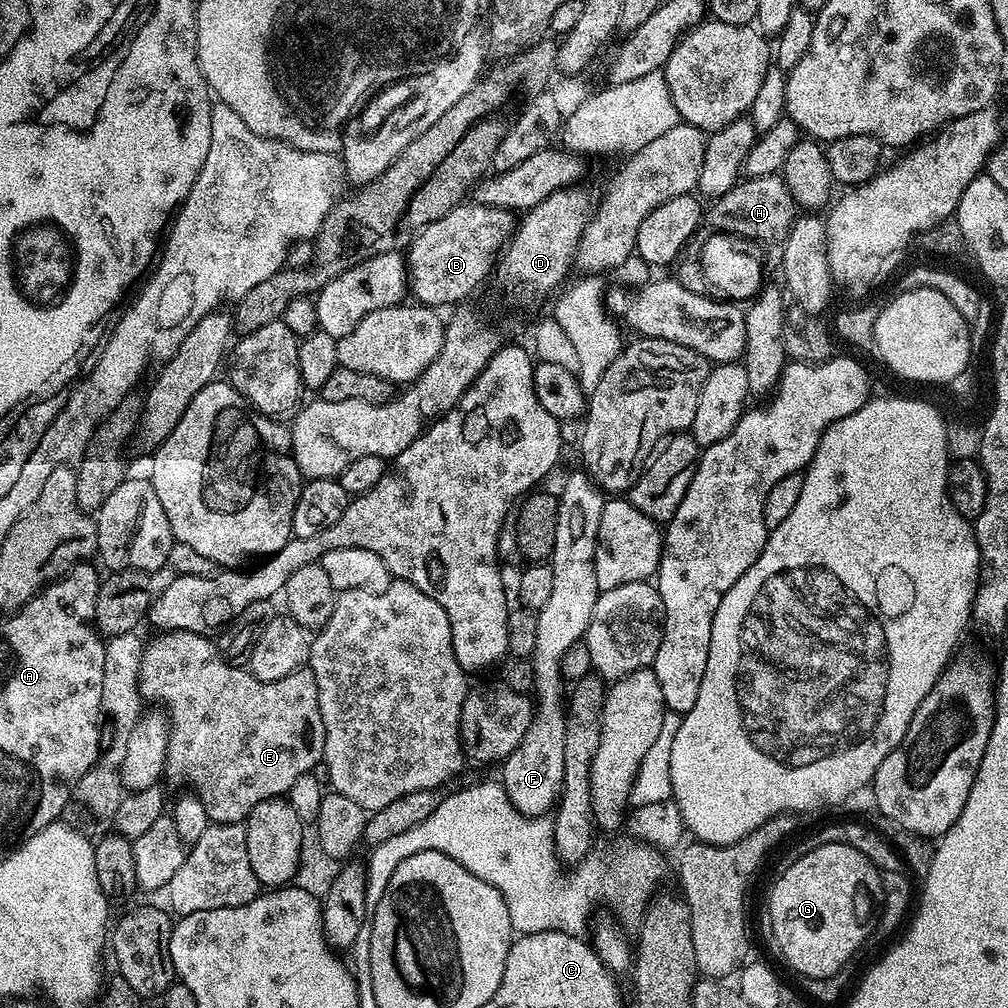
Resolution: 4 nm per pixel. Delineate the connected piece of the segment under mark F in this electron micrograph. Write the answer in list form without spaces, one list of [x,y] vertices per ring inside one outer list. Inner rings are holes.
[[[577,470],[573,476],[564,480],[564,485],[558,491],[558,526],[554,534],[554,550],[550,557],[550,563],[554,570],[554,587],[550,593],[550,599],[546,606],[542,606],[536,612],[538,618],[538,635],[534,642],[534,650],[530,657],[534,666],[534,711],[532,725],[529,726],[522,742],[502,762],[504,768],[500,772],[502,781],[510,802],[523,816],[534,817],[547,813],[560,799],[560,787],[562,786],[562,774],[564,763],[562,762],[562,742],[566,734],[566,681],[560,673],[562,666],[562,654],[566,654],[569,646],[574,646],[584,638],[586,630],[590,626],[590,618],[594,614],[596,600],[601,591],[598,586],[598,578],[594,574],[594,558],[596,557],[596,539],[598,538],[598,526],[602,522],[602,510],[604,509],[605,493],[596,487],[591,476],[583,470]]]

